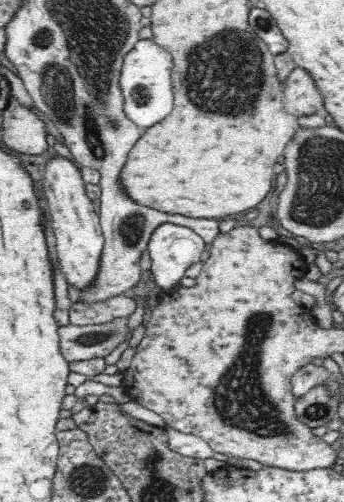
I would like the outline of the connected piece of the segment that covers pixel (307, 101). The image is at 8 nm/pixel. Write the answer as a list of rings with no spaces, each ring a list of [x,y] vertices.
[[[296,66],[284,81],[285,109],[298,118],[323,112],[323,98],[316,88],[311,73]]]

